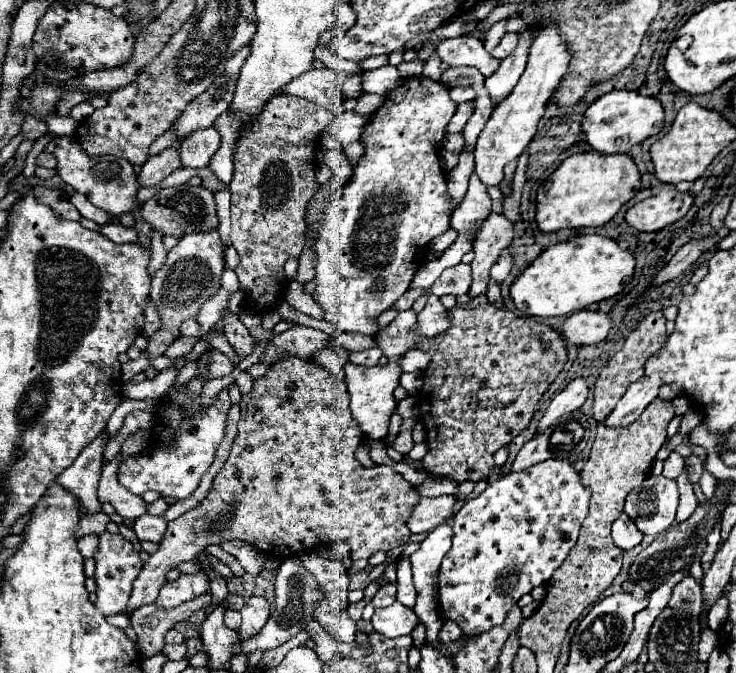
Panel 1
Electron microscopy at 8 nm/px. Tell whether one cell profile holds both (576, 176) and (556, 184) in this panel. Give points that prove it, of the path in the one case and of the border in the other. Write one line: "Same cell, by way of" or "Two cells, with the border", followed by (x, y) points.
Same cell, by way of (566, 175)

